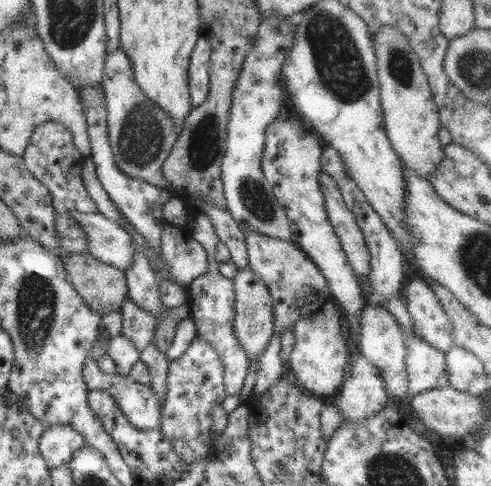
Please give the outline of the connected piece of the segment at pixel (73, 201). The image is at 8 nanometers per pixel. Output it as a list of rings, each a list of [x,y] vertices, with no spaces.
[[[50,121],[38,126],[32,133],[22,157],[28,172],[44,184],[55,205],[66,210],[97,212],[96,203],[88,194],[81,175],[86,156],[76,149],[73,134],[63,124]]]

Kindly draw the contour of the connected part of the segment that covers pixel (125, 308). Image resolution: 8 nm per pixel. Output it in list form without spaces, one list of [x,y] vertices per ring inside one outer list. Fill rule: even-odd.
[[[128,296],[118,312],[123,316],[121,334],[132,340],[134,347],[142,353],[147,344],[153,342],[157,327],[155,315],[138,306]]]

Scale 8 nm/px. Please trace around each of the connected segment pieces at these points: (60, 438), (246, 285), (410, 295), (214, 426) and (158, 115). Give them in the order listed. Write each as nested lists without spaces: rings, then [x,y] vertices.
[[[53,425],[42,432],[38,441],[39,453],[51,469],[69,462],[75,450],[86,445],[86,439],[70,425]]]
[[[249,266],[239,269],[233,278],[233,287],[235,292],[233,331],[252,360],[256,354],[262,353],[262,349],[268,347],[274,332],[272,297],[266,283]]]
[[[414,279],[404,281],[402,293],[412,317],[413,334],[433,348],[448,352],[454,345],[452,323],[435,292],[423,279]]]
[[[195,338],[182,357],[169,362],[166,386],[160,430],[171,440],[174,452],[181,456],[183,464],[186,464],[187,467],[191,462],[196,462],[208,454],[208,450],[214,444],[214,439],[218,438],[228,425],[229,414],[224,411],[222,406],[227,398],[226,389],[224,389],[224,365],[209,342]]]
[[[121,47],[105,56],[105,73],[100,83],[105,94],[108,136],[116,166],[126,176],[173,190],[161,168],[176,144],[179,123],[142,92],[136,84],[131,60]]]

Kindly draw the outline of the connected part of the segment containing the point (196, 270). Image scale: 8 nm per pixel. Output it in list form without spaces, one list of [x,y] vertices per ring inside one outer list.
[[[164,222],[161,237],[161,254],[163,254],[163,260],[169,266],[169,273],[174,282],[181,284],[181,286],[187,286],[208,270],[206,249],[192,238],[190,231]]]

